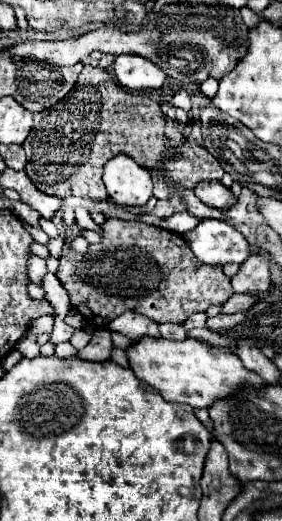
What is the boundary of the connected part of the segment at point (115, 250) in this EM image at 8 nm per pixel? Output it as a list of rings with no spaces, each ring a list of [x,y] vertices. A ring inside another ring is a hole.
[[[108,217],[102,223],[100,243],[88,245],[88,251],[84,255],[70,247],[70,241],[78,237],[80,231],[82,227],[78,227],[76,223],[66,225],[64,247],[56,277],[68,291],[70,307],[78,309],[80,315],[94,327],[108,325],[124,311],[142,313],[156,323],[184,323],[190,315],[206,311],[210,305],[222,305],[234,293],[230,277],[222,273],[222,267],[198,261],[198,257],[190,251],[190,245],[172,231],[152,227],[140,221],[124,221],[118,217]],[[134,249],[138,249],[140,255],[146,253],[146,257],[144,259],[138,255],[126,257],[126,253]],[[134,275],[142,275],[146,279],[150,279],[148,275],[154,275],[156,281],[154,283],[144,281],[144,285],[140,287],[134,285],[126,287],[128,277]]]

